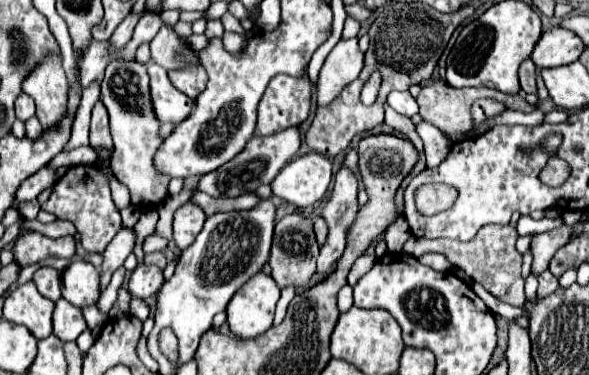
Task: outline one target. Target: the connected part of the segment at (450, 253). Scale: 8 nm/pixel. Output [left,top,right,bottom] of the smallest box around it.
[403,224,525,306]

